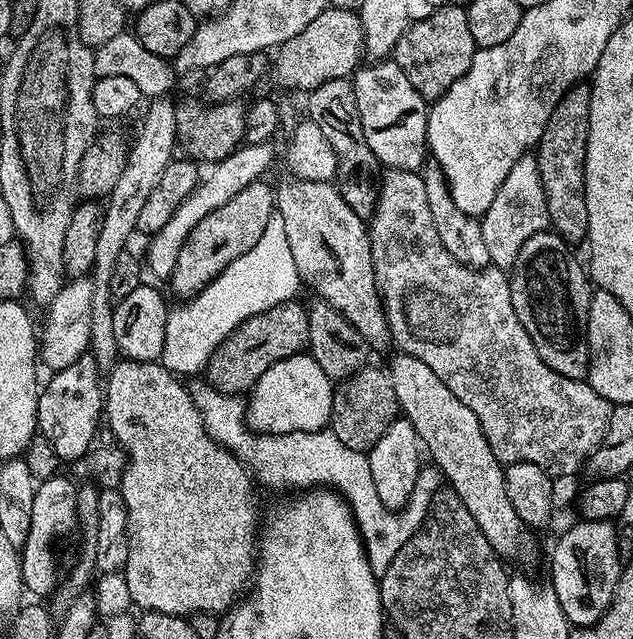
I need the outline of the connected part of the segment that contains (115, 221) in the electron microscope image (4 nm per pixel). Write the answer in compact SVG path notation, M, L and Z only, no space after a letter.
M161 97L151 100L147 105L148 112L144 115L144 120L140 123L140 128L136 131L136 140L131 140L128 149L128 161L122 169L122 177L118 177L118 185L107 195L104 203L104 216L102 217L102 230L98 233L98 250L94 256L94 265L90 272L90 278L94 285L94 305L90 313L90 341L88 346L90 353L96 359L96 364L101 369L111 368L112 364L117 362L118 352L116 342L114 341L114 317L112 316L114 304L110 297L110 272L114 269L114 261L129 246L128 238L137 234L138 216L142 210L145 201L150 198L154 185L158 185L158 180L162 177L162 169L170 165L178 151L178 136L176 134L176 109L177 104L171 103L171 98Z

